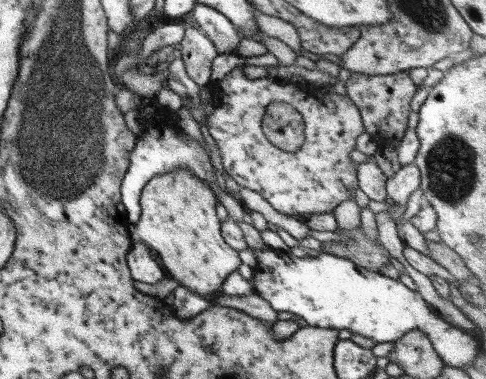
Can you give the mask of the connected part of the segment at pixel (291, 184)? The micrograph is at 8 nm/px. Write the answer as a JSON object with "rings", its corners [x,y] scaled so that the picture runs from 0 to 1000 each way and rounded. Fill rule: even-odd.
{"rings":[[[502,174],[484,177],[471,187],[463,206],[447,219],[447,240],[438,237],[438,298],[428,311],[430,351],[442,367],[455,398],[455,430],[461,449],[488,478],[494,491],[508,493],[535,509],[566,557],[593,570],[617,570],[636,578],[648,562],[679,562],[700,536],[714,525],[730,528],[728,509],[737,496],[735,441],[722,420],[722,398],[730,398],[730,372],[751,335],[737,282],[716,253],[687,245],[679,232],[638,232],[605,240],[588,216],[570,216],[562,208],[512,208],[502,187]],[[558,269],[586,269],[603,274],[611,296],[621,303],[628,330],[628,367],[623,383],[605,401],[588,401],[564,385],[547,367],[539,346],[539,314],[549,280]]]}

